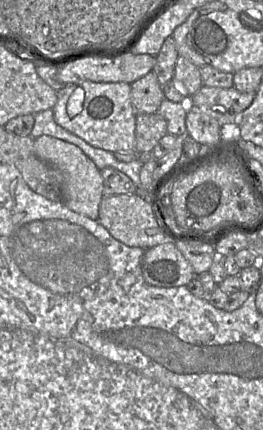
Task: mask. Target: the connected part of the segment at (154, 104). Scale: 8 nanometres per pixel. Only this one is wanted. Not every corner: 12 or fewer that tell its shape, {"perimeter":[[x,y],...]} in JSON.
{"perimeter":[[153,70],[131,84],[137,114],[157,113],[164,98]]}

